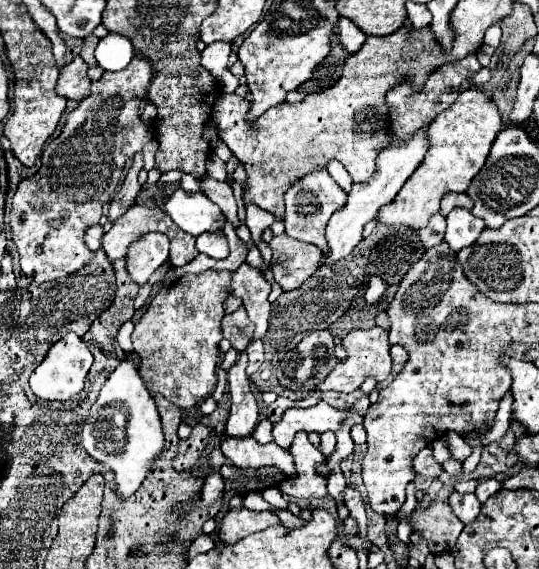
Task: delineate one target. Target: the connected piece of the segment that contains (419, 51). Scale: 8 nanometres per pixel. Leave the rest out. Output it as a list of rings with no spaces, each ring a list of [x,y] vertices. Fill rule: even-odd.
[[[400,27],[392,35],[368,37],[360,51],[350,55],[344,63],[342,77],[330,89],[306,95],[300,103],[276,105],[252,125],[244,123],[248,101],[220,93],[212,107],[212,121],[218,127],[220,139],[240,163],[244,163],[248,173],[244,203],[252,201],[276,215],[276,219],[284,219],[284,191],[288,189],[288,183],[296,181],[298,175],[304,175],[306,171],[324,167],[330,159],[338,159],[354,183],[368,181],[374,173],[374,161],[380,147],[388,143],[386,89],[392,87],[392,83],[400,83],[408,71],[416,75],[416,83],[422,83],[428,69],[436,67],[436,63],[444,63],[444,59],[440,59],[440,51],[432,47],[428,27],[412,31],[412,35],[404,35],[404,29]],[[408,59],[412,59],[412,63],[408,63]]]

